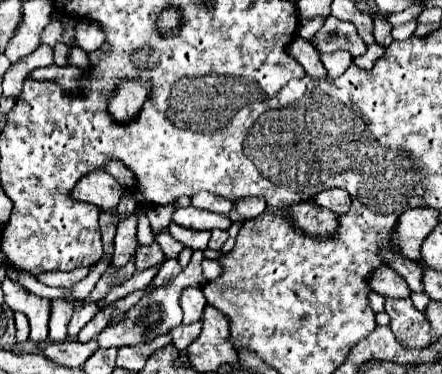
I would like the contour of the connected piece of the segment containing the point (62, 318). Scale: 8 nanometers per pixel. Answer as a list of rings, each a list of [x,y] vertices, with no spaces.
[[[56,298],[52,300],[52,306],[50,306],[50,342],[62,342],[66,340],[66,328],[68,328],[68,320],[72,316],[72,310],[74,306],[82,306],[82,302],[68,302],[68,300],[62,300],[62,298]]]

